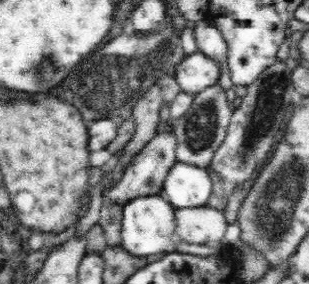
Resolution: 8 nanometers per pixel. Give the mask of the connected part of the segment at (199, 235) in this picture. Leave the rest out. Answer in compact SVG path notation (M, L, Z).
M209 206L176 208L176 240L206 245L221 243L228 226L223 211Z

